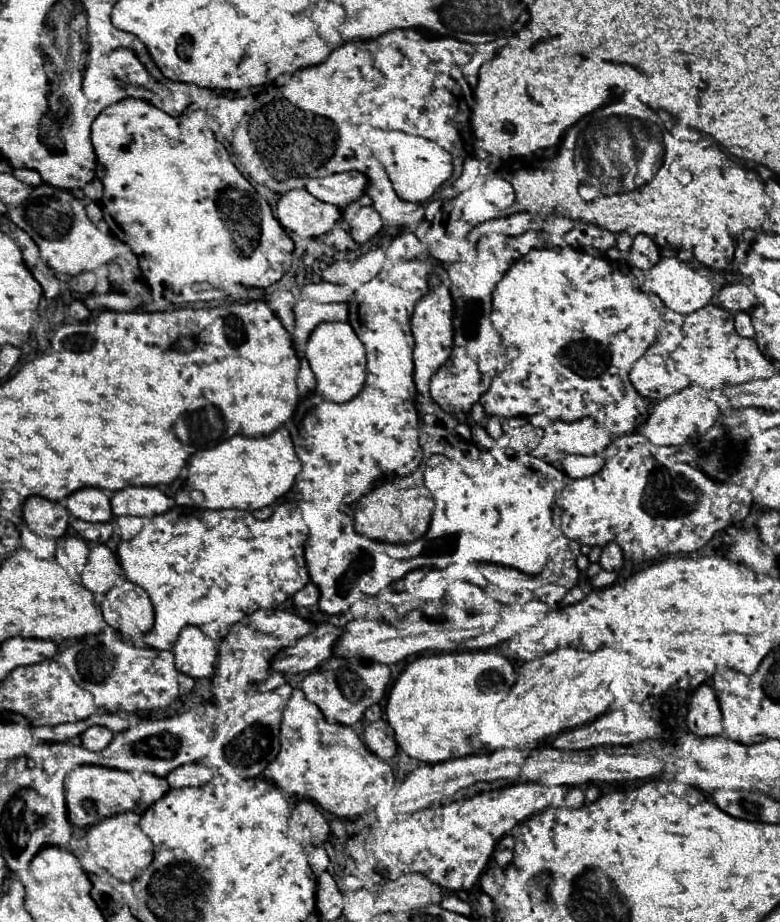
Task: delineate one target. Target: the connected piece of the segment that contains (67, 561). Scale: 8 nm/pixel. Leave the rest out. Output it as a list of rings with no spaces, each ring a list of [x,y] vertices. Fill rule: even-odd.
[[[63,536],[57,540],[55,562],[63,566],[69,574],[81,574],[87,564],[89,548],[79,536]],[[63,540],[63,542],[61,542]]]

